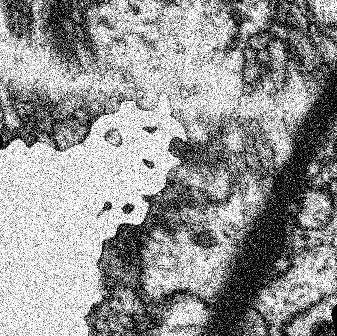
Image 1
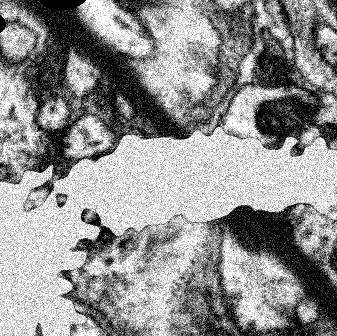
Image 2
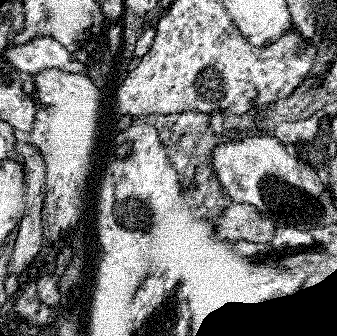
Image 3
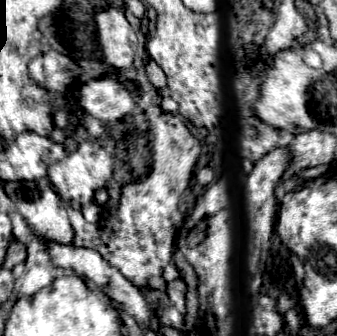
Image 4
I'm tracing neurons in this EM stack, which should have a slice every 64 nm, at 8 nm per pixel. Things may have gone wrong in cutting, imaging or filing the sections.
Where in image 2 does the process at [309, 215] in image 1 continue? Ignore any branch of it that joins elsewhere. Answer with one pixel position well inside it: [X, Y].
[53, 116]

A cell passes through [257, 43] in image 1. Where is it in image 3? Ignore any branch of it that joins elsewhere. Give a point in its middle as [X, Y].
[64, 258]

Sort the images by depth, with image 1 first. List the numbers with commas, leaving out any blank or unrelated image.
1, 4, 3, 2

